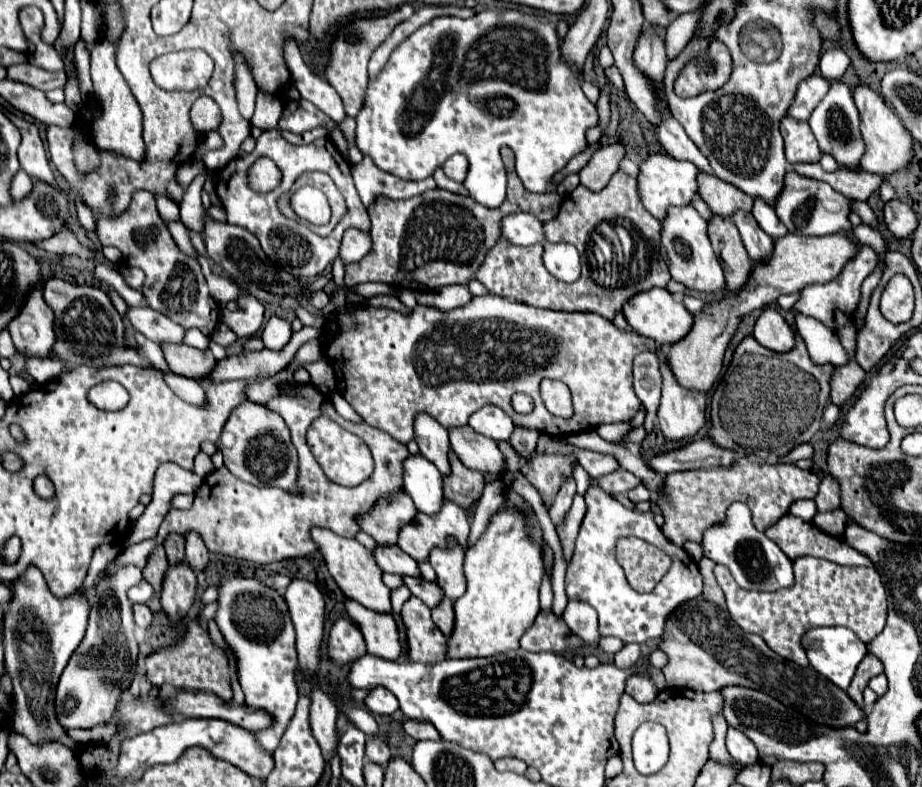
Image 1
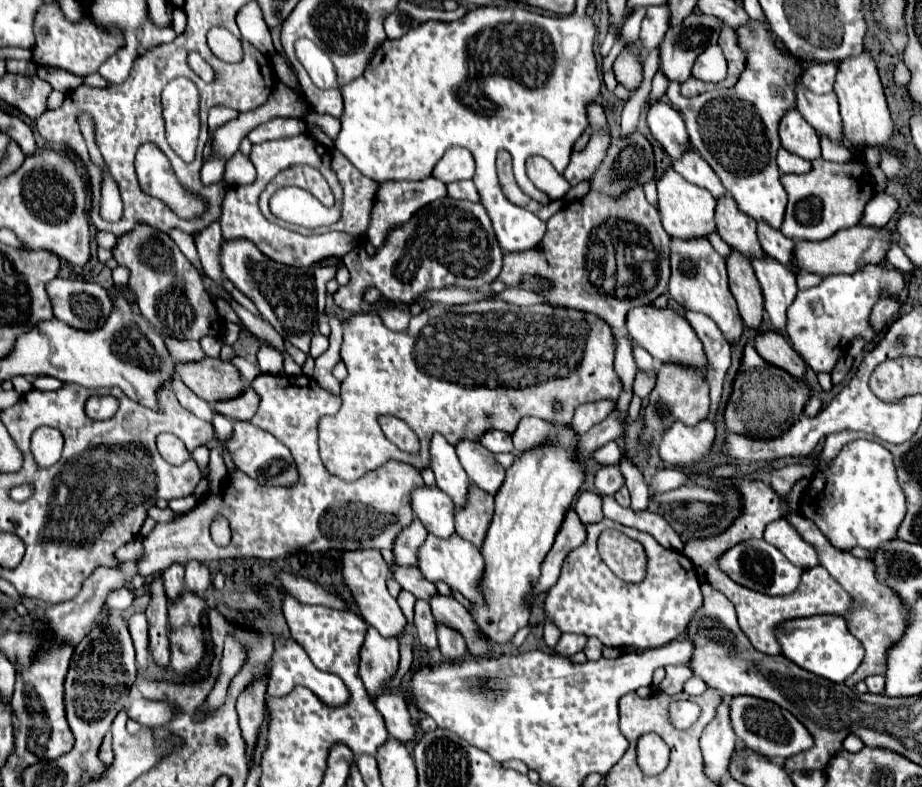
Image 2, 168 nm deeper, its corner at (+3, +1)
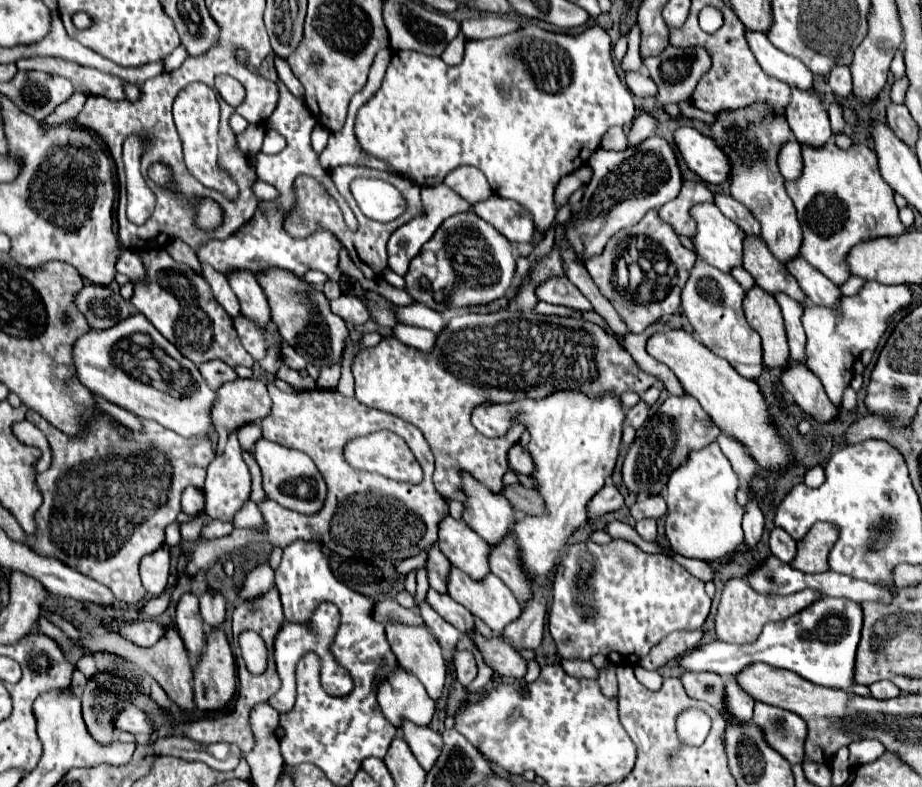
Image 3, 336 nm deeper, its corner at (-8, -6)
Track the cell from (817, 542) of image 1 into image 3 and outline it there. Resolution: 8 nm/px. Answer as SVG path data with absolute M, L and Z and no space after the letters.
M775 527L771 531L769 547L771 547L771 553L777 555L785 563L791 563L795 559L795 555L797 555L797 541L779 527Z

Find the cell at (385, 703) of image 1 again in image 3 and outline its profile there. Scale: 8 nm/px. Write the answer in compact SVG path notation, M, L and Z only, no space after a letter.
M403 721L399 731L401 731L403 739L407 741L409 749L413 751L413 755L417 757L417 761L421 763L421 767L425 771L429 771L431 765L435 763L435 757L439 757L441 747L443 747L441 735L429 727L421 727L411 721Z

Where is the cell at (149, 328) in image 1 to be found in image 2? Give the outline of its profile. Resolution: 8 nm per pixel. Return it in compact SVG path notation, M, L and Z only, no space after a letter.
M166 338L166 346L170 354L176 358L176 362L198 362L206 358L200 342L194 340L176 340L176 338Z

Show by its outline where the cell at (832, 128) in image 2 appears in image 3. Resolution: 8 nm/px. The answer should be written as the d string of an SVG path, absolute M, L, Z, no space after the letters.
M745 27L745 39L747 39L749 49L753 51L755 59L759 61L761 69L767 75L787 83L789 87L801 87L803 91L811 91L813 73L809 69L805 69L805 65L799 59L777 49L761 31L751 31Z

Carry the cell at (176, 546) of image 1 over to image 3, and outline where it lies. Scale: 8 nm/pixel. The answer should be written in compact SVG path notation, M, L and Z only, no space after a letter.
M185 593L177 603L177 617L175 625L183 637L183 643L193 659L199 659L205 647L205 623L199 615L199 601L193 593Z

